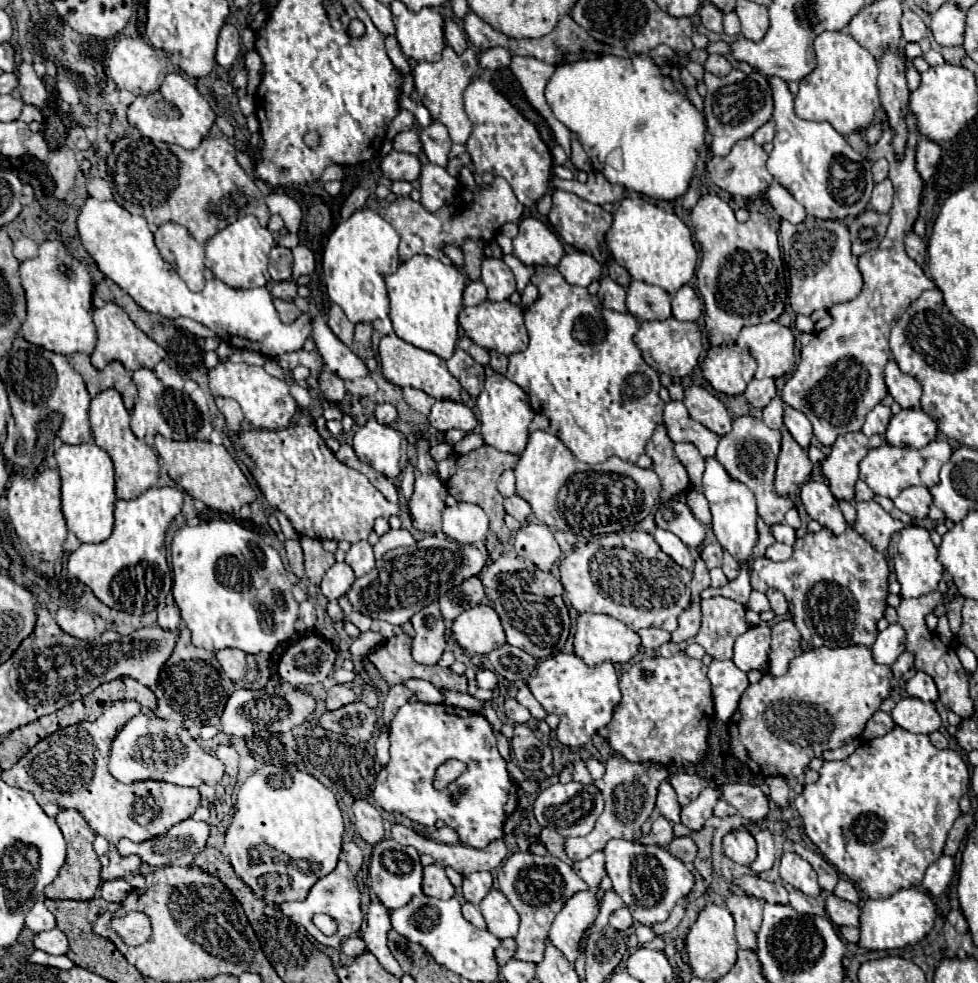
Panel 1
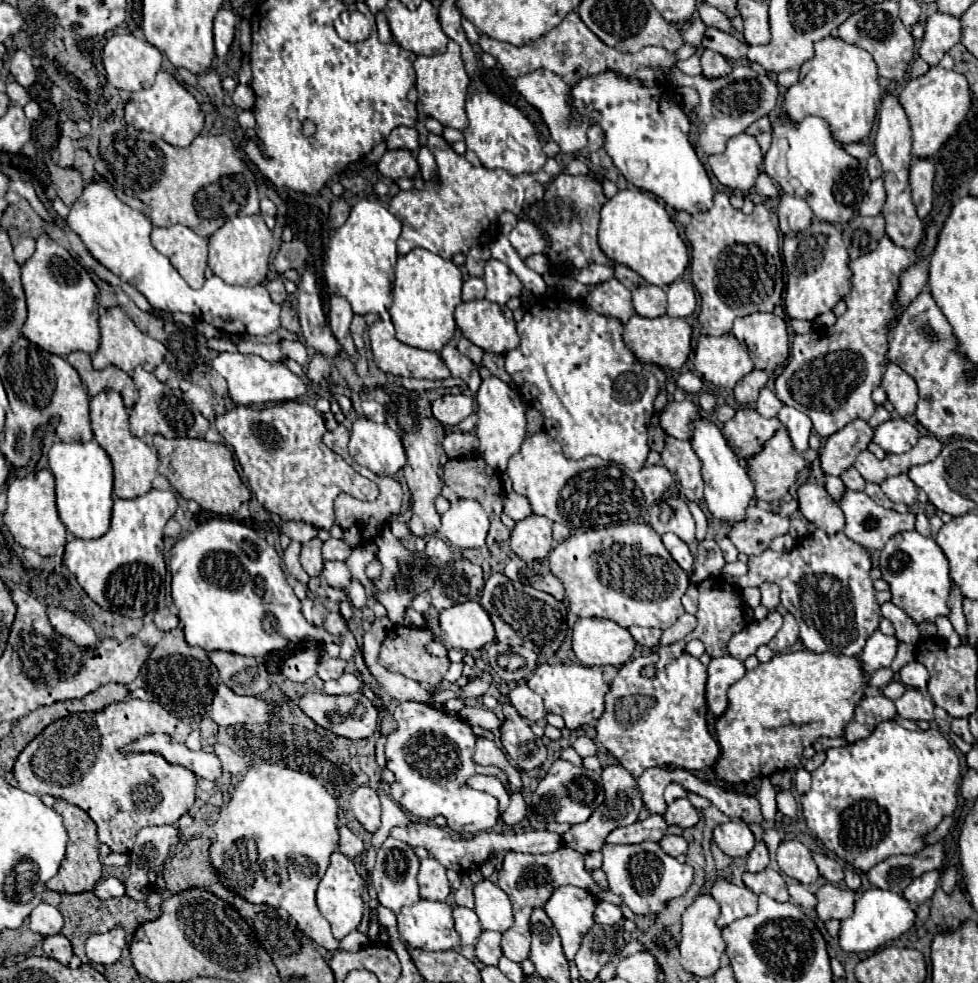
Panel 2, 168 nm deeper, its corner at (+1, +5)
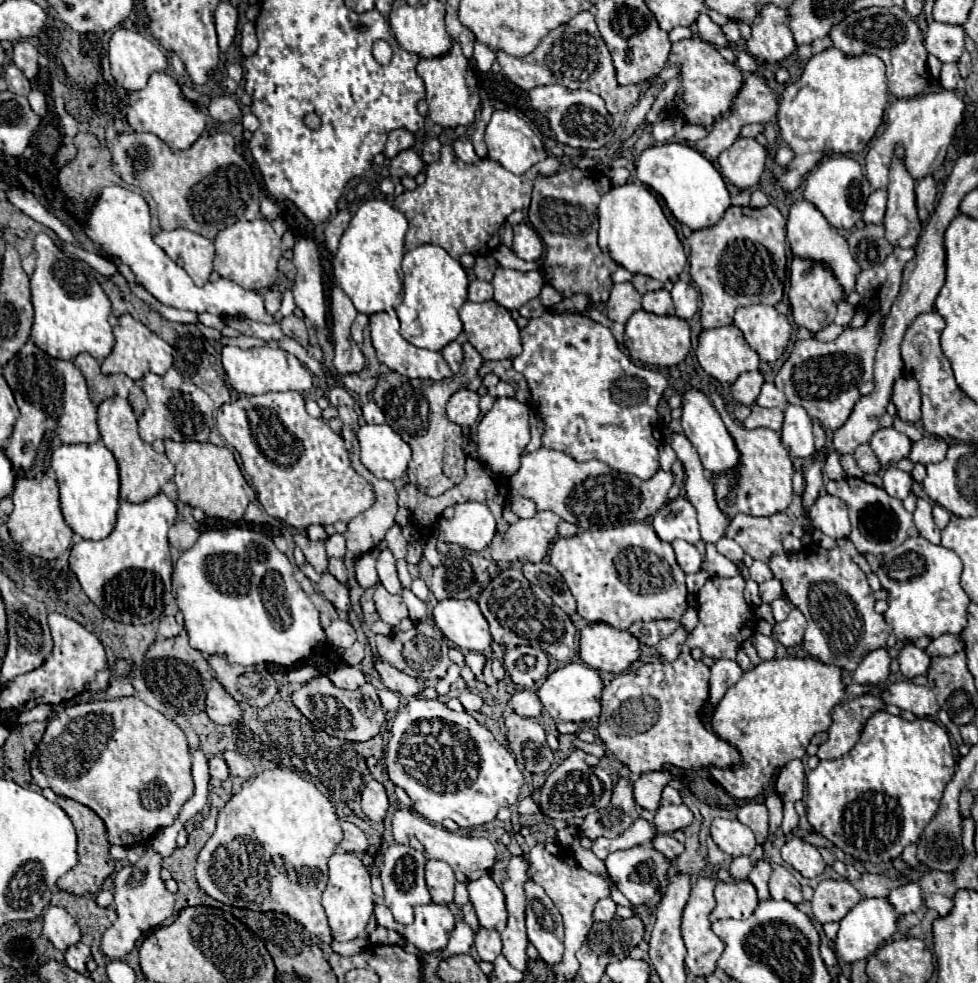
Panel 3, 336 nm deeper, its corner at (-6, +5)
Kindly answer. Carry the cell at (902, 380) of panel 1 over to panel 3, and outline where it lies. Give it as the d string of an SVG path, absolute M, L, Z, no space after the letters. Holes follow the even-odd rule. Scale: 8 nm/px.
M898 377L894 381L892 401L898 409L898 417L908 423L918 423L922 417L922 397L918 389L918 381L914 377Z

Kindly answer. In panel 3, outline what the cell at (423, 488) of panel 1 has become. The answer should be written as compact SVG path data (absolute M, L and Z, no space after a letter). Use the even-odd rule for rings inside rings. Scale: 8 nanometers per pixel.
M464 343L464 363L460 373L444 381L430 381L430 379L408 379L400 373L390 373L380 377L378 387L374 389L374 401L386 415L386 423L410 445L412 461L408 465L408 479L426 495L442 495L446 489L454 487L464 477L464 451L462 443L468 439L460 425L448 421L444 413L446 399L456 393L458 389L480 389L482 381L478 377L478 369L482 365L480 353L470 345Z

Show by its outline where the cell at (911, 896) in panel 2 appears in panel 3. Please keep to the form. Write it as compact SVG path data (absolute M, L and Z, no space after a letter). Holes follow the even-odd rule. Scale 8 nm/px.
M910 881L910 883L900 885L898 889L890 891L888 901L894 905L896 913L904 915L904 913L914 913L914 911L918 911L924 899L922 899L922 889L920 889L920 885L914 883L914 881Z

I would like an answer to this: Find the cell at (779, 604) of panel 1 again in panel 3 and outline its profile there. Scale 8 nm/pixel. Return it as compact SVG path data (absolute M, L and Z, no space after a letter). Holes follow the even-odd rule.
M770 579L770 581L764 581L760 583L760 597L762 597L762 603L772 603L774 599L782 597L782 583L778 579Z

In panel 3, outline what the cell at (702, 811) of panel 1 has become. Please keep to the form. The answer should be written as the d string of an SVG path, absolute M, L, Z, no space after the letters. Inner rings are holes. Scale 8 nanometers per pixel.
M662 803L654 815L654 825L658 833L672 833L676 829L684 829L692 825L692 821L694 821L694 815L684 803L682 805Z

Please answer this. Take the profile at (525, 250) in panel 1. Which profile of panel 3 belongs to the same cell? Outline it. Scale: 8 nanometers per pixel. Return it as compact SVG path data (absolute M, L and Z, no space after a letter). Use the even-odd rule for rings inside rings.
M520 223L514 233L514 253L524 261L536 261L542 255L542 241L528 223Z

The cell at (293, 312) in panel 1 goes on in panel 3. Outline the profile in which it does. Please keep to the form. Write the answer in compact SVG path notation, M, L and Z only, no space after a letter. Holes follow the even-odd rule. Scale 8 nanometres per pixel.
M288 315L288 317L284 317L284 319L280 321L280 327L282 327L282 331L284 331L286 337L292 337L292 339L296 339L298 343L308 345L308 329L306 329L304 319L300 319L300 317L296 317L296 315Z

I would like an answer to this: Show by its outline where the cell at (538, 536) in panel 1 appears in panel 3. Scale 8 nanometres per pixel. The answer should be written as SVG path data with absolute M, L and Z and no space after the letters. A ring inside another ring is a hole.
M538 511L530 519L520 519L518 523L510 525L510 529L506 533L496 533L491 543L493 559L496 562L511 563L519 560L522 563L528 561L530 563L540 563L546 557L550 543L558 535L558 523L560 523L560 517L556 513L552 513L552 511Z

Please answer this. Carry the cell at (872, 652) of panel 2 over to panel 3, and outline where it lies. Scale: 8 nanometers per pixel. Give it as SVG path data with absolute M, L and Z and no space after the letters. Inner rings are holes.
M874 649L870 651L862 663L858 665L858 669L852 675L852 681L856 683L872 683L872 685L882 685L890 675L890 655L888 649Z

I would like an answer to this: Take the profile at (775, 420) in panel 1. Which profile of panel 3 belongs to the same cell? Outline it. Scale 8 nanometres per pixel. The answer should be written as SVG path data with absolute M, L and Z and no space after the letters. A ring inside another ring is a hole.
M764 383L762 385L762 393L760 397L756 399L756 403L760 407L766 407L766 409L772 409L772 407L784 407L786 405L786 397L782 391L778 391L774 387L774 383Z

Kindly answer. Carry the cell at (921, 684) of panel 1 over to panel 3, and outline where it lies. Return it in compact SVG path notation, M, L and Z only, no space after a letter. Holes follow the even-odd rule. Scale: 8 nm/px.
M906 645L900 651L900 671L904 677L914 679L918 675L926 675L928 667L930 667L930 657L924 649L918 649L914 645Z

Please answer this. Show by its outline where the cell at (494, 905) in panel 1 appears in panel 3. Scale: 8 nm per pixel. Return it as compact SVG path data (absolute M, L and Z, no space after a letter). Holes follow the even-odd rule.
M486 875L476 881L470 881L468 893L480 925L502 933L502 929L506 929L506 901L504 901L506 895L494 883L494 879Z

